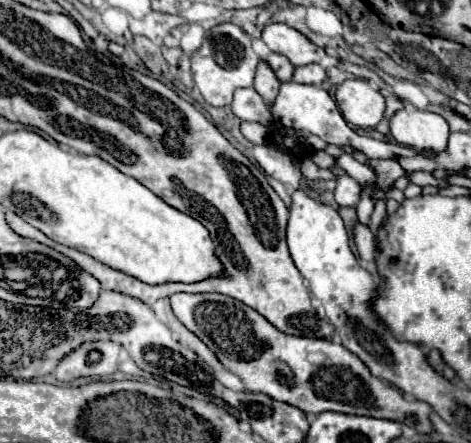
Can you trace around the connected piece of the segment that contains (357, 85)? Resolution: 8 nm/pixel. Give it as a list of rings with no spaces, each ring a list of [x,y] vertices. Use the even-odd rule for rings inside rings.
[[[347,79],[339,83],[335,101],[343,117],[359,129],[373,129],[383,119],[385,99],[363,79]]]

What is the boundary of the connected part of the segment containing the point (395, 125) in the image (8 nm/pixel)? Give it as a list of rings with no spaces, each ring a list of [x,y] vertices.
[[[401,109],[389,119],[389,123],[391,135],[399,145],[413,149],[431,149],[437,153],[447,147],[449,125],[437,113],[421,109]]]

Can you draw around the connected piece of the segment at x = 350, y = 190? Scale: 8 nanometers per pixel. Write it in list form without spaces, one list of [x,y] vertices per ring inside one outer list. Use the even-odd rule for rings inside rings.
[[[349,175],[337,177],[337,187],[335,187],[333,195],[341,207],[357,207],[359,193],[361,193],[361,185],[353,177],[349,177]]]

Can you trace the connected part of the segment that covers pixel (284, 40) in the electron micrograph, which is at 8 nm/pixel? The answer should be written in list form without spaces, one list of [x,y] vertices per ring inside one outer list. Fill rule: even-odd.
[[[269,23],[263,29],[261,39],[271,51],[285,55],[295,67],[319,63],[325,57],[325,51],[321,47],[317,47],[303,33],[285,23]]]

